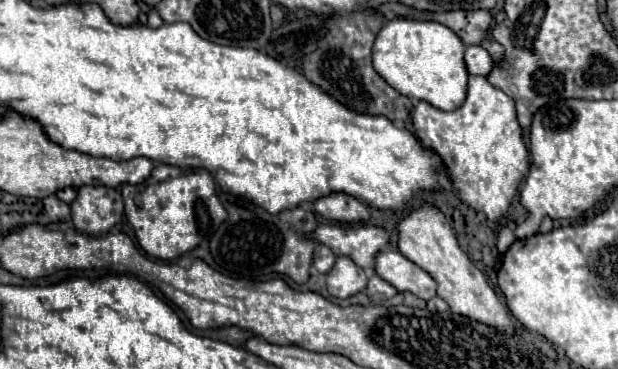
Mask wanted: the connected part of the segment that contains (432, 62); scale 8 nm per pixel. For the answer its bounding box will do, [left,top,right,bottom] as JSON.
[372,18,468,110]

